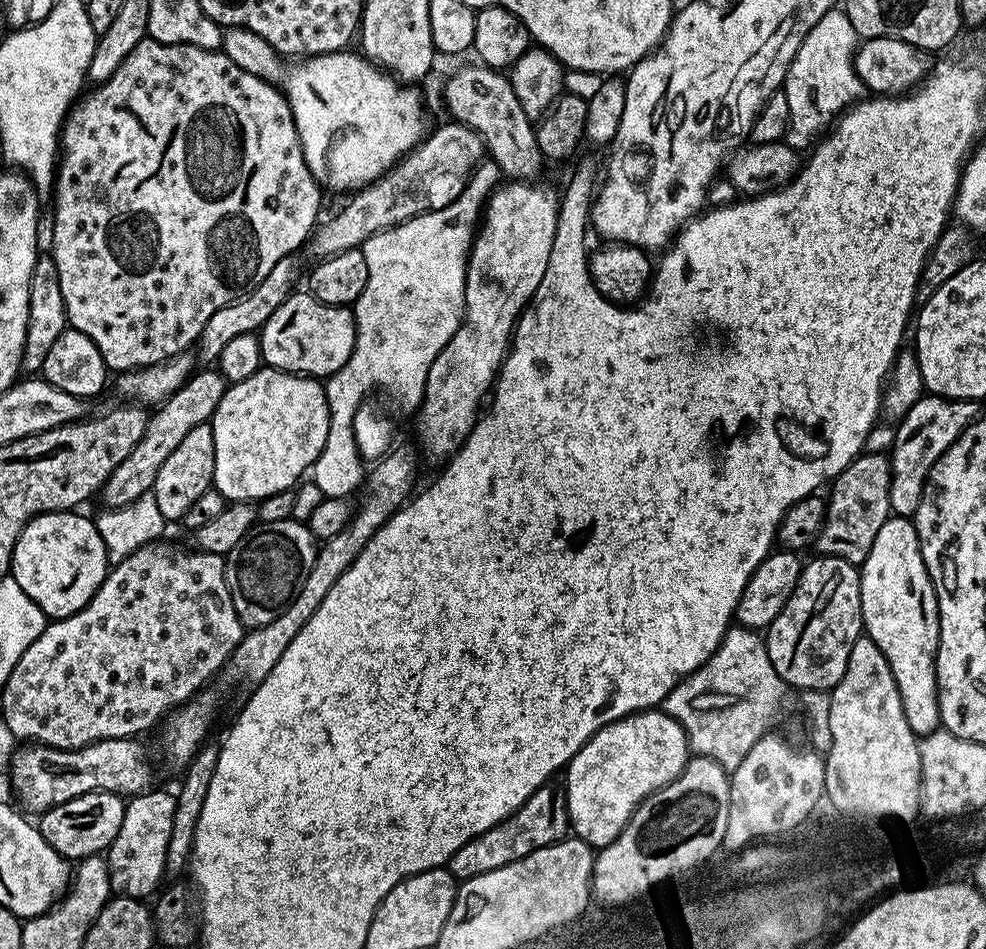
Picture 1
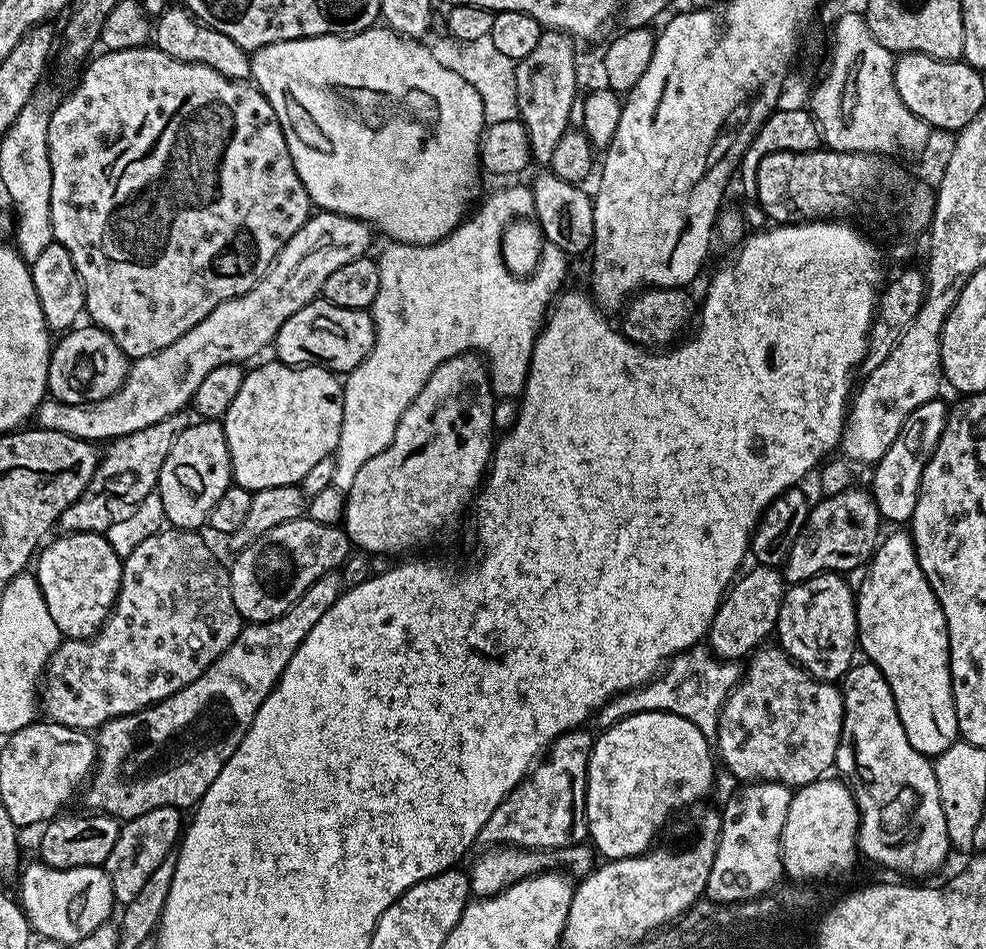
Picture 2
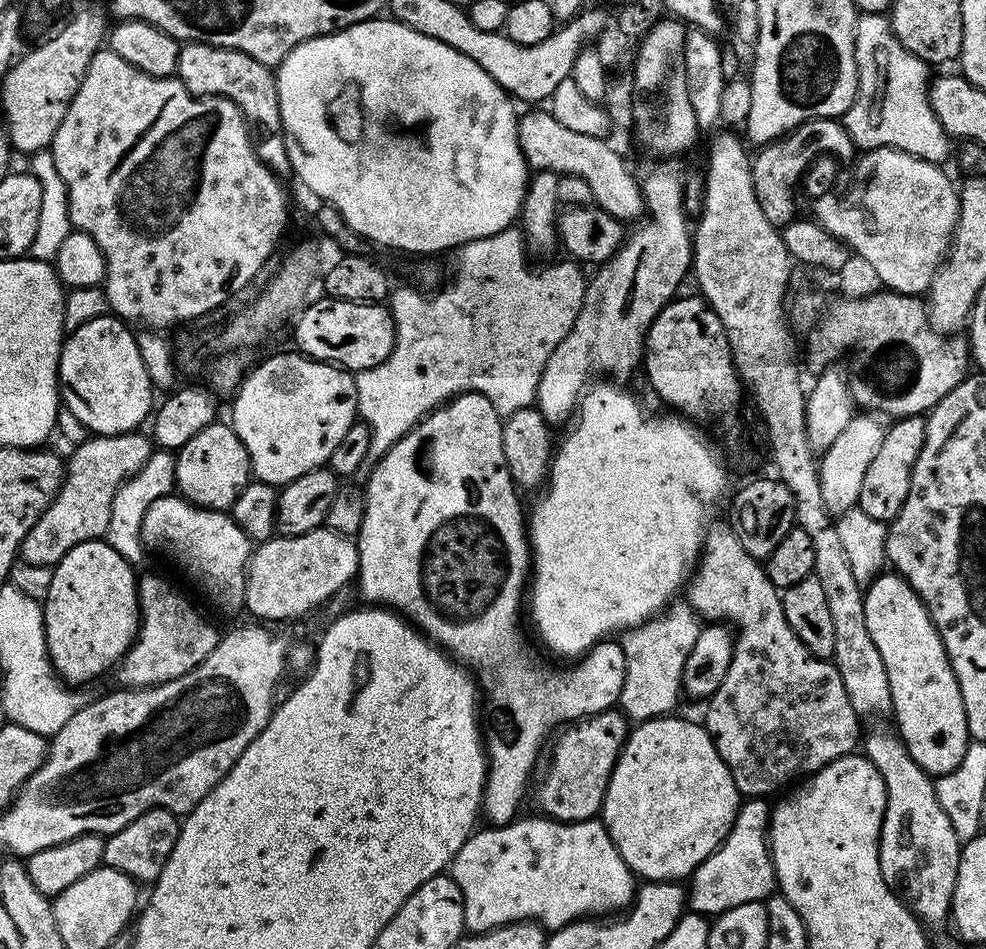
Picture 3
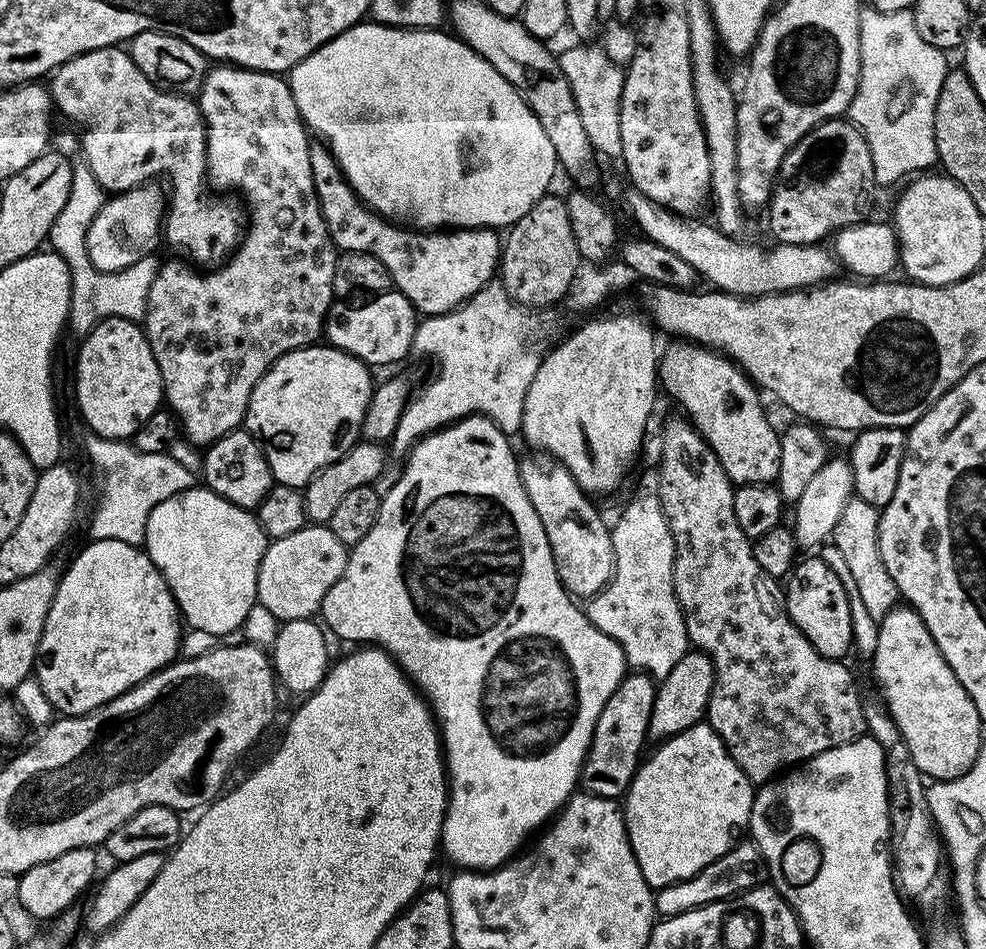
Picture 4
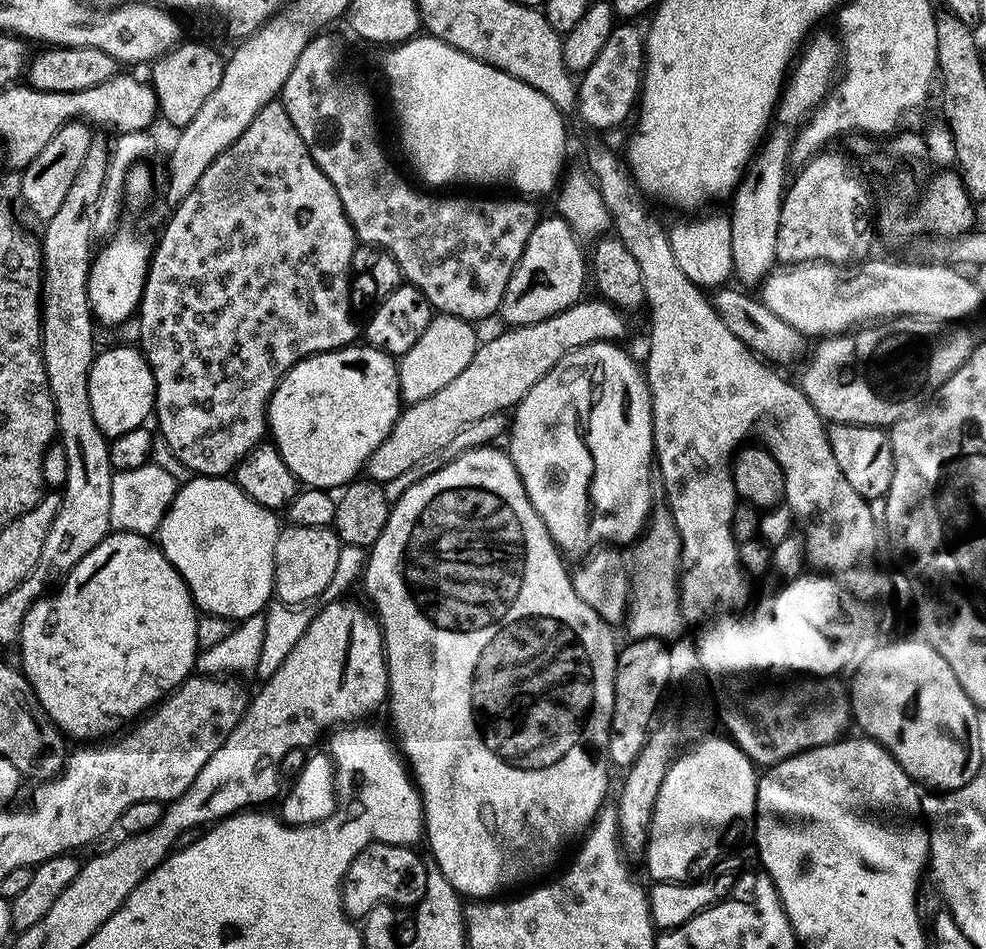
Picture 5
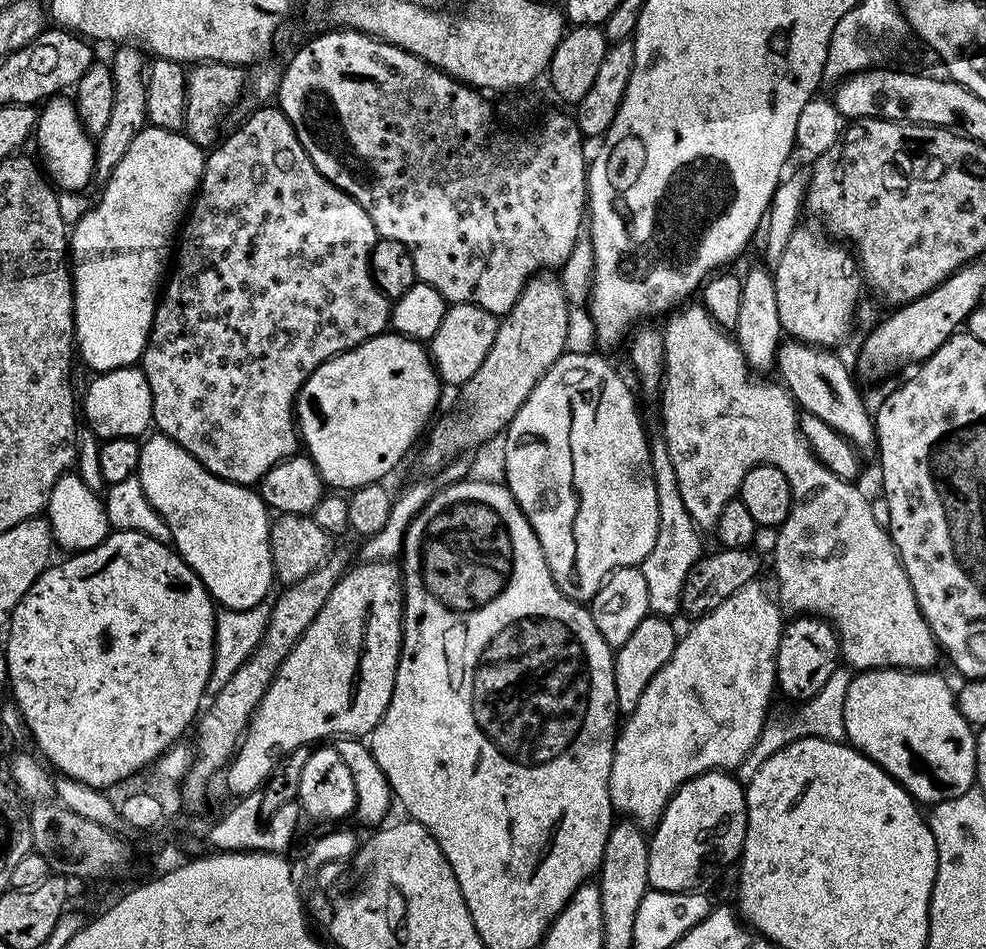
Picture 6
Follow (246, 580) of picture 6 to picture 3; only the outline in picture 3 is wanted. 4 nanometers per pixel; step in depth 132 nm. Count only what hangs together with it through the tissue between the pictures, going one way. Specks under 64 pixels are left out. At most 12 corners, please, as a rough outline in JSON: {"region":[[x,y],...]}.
{"region":[[176,494],[142,518],[224,612],[245,607],[254,545],[227,511]]}

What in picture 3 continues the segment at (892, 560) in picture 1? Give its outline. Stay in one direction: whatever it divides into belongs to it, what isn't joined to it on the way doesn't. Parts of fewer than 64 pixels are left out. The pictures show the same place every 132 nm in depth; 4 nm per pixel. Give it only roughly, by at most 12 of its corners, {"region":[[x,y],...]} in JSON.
{"region":[[901,576],[864,592],[892,712],[933,778],[970,743],[928,607]]}

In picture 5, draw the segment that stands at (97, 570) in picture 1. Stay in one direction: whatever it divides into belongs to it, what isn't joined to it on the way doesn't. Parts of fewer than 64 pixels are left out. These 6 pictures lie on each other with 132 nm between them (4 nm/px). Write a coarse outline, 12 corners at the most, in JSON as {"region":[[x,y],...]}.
{"region":[[113,531],[30,606],[20,664],[96,742],[193,675],[198,609]]}

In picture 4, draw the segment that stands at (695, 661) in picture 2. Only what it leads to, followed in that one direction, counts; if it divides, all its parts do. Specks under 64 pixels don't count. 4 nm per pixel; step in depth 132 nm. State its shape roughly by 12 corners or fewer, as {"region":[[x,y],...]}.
{"region":[[659,467],[610,531],[611,582],[588,617],[629,669],[690,650]]}

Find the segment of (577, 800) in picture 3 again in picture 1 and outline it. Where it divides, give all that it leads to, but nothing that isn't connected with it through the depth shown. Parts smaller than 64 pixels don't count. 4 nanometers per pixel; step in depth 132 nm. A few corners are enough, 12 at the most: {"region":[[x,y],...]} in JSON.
{"region":[[563,787],[534,790],[513,816],[466,842],[457,881],[510,866],[569,832]]}

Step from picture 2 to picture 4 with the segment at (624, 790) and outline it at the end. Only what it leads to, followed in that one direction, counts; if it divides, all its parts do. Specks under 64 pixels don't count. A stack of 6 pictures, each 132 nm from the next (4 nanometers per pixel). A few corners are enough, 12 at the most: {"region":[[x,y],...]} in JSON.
{"region":[[706,722],[661,740],[622,797],[652,889],[748,828],[754,785]]}

